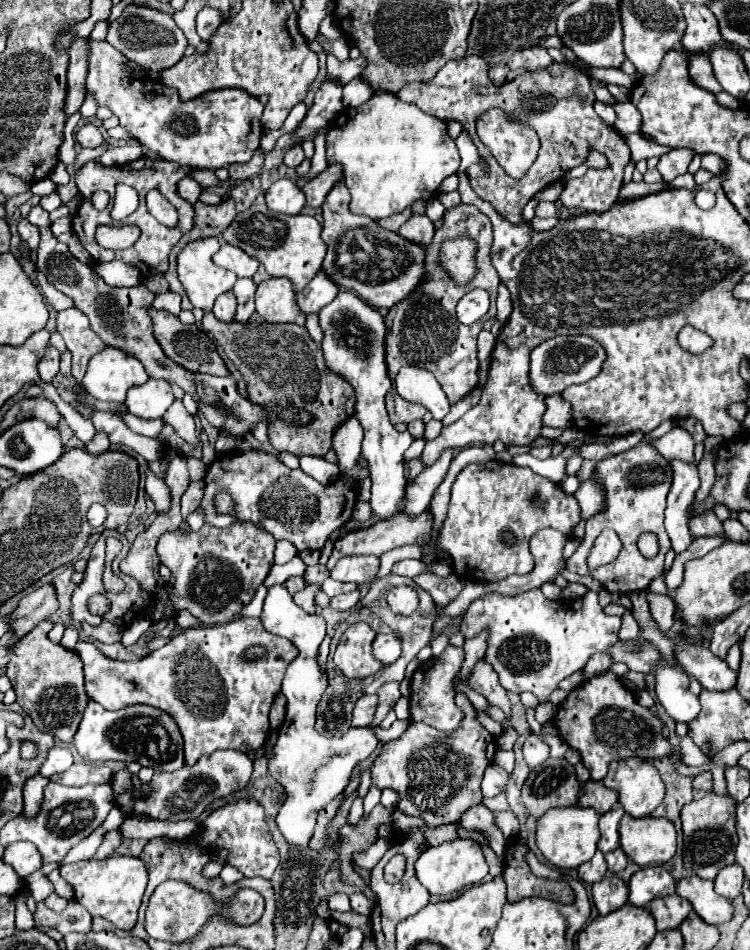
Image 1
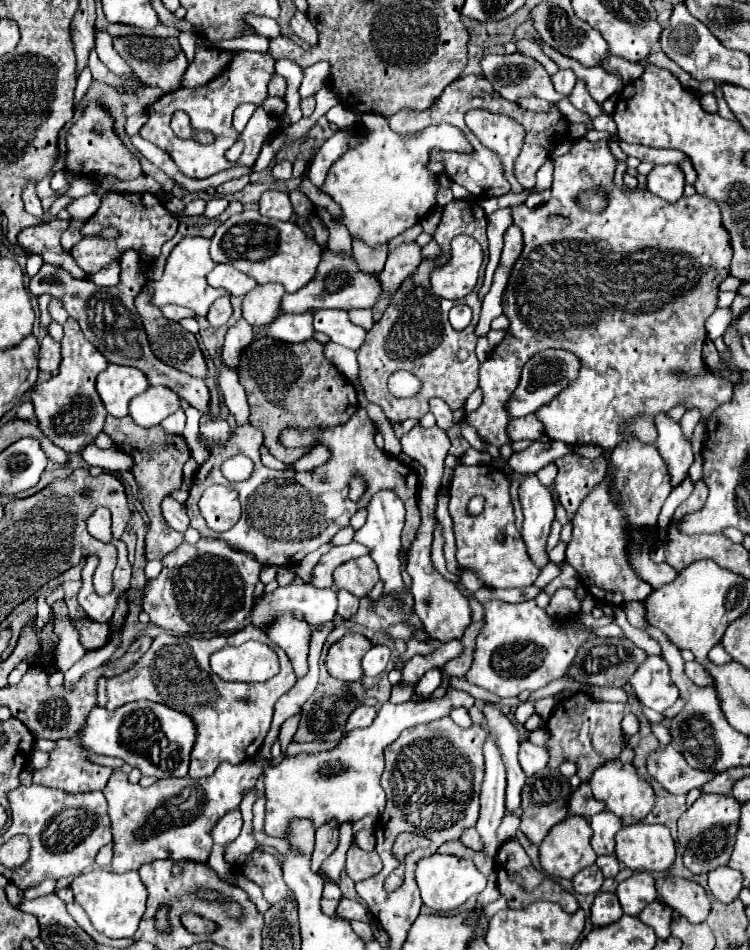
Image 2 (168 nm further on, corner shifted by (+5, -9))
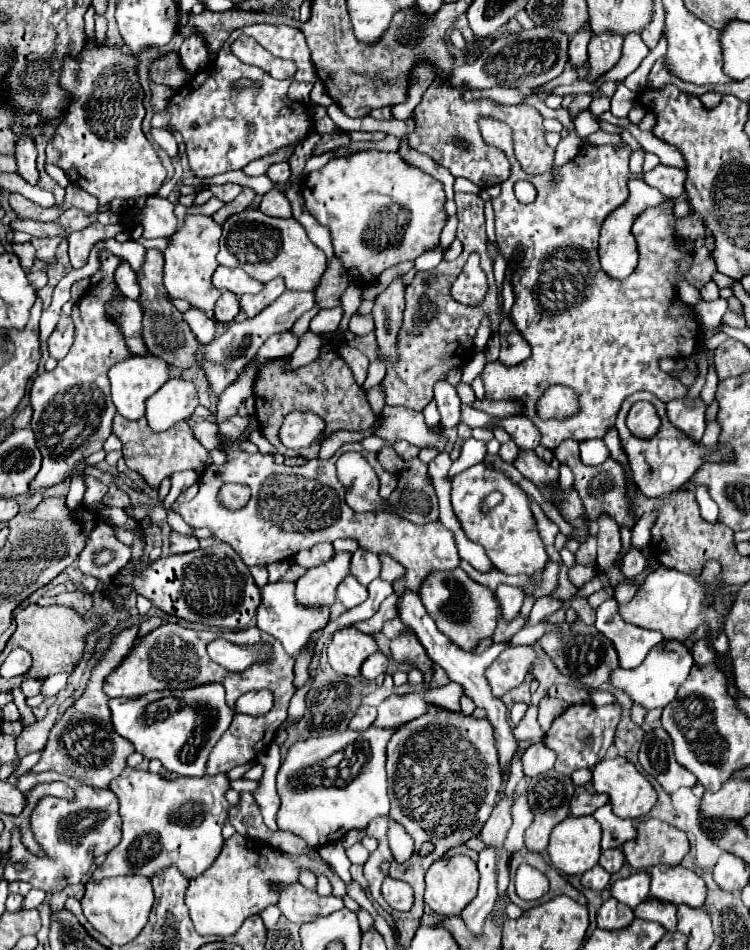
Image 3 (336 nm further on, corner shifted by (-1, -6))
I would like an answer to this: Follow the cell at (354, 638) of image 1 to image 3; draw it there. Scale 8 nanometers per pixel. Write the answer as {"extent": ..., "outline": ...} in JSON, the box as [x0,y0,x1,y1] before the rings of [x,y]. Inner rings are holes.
{"extent":[328,627,378,675],"outline":[[[352,627],[336,631],[328,645],[328,661],[336,673],[360,675],[362,663],[378,649],[376,641]]]}

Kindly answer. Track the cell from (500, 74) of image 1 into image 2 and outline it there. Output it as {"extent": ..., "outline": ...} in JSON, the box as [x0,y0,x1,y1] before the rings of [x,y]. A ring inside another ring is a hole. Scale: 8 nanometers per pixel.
{"extent":[480,52,566,102],"outline":[[[520,52],[514,54],[488,54],[480,60],[480,68],[482,68],[482,76],[492,84],[494,92],[498,92],[502,98],[510,100],[510,102],[518,102],[524,96],[536,96],[536,98],[544,98],[548,102],[558,102],[566,96],[558,94],[550,82],[550,76],[544,68],[538,66],[538,62],[530,56],[524,56]]]}

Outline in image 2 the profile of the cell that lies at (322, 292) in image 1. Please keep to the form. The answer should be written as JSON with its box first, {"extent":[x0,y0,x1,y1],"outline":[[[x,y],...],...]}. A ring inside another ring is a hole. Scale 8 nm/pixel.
{"extent":[268,314,314,344],"outline":[[[312,314],[308,316],[280,316],[268,326],[268,338],[286,342],[286,344],[300,344],[314,338],[312,328]]]}

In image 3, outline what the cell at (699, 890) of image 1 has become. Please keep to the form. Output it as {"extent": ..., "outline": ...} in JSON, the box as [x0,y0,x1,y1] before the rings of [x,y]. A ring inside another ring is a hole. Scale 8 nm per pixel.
{"extent":[650,865,708,909],"outline":[[[656,865],[650,871],[652,883],[650,883],[650,895],[668,901],[674,905],[690,905],[694,909],[704,907],[708,887],[694,871],[684,869],[682,865],[668,867],[668,865]]]}

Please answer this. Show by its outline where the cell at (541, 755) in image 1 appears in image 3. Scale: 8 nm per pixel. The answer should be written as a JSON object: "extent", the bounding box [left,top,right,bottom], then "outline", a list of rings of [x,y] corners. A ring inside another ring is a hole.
{"extent":[522,743,556,777],"outline":[[[534,743],[522,755],[524,775],[536,777],[536,775],[552,769],[554,761],[556,761],[556,753],[552,749],[548,749],[544,743]]]}

